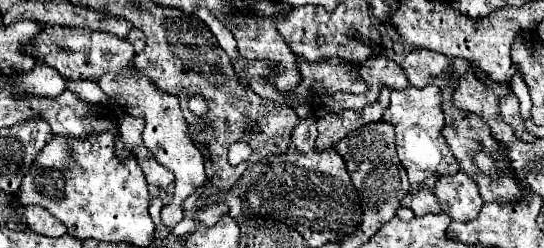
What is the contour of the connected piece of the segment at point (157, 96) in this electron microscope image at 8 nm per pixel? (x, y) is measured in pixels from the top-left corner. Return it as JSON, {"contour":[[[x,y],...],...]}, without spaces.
{"contour":[[[42,27],[40,35],[36,35],[32,41],[22,45],[22,51],[30,57],[36,57],[40,63],[54,67],[64,79],[88,79],[98,83],[98,87],[112,99],[118,99],[120,107],[132,117],[142,117],[146,121],[144,129],[144,145],[152,151],[156,161],[170,169],[176,175],[174,181],[174,199],[161,210],[161,219],[168,229],[172,229],[180,222],[184,210],[180,205],[184,199],[198,187],[206,185],[206,171],[204,171],[204,159],[202,153],[196,149],[194,141],[188,137],[188,123],[182,117],[180,101],[160,91],[148,77],[138,77],[138,73],[132,67],[134,49],[126,39],[112,37],[112,33],[100,33],[92,29],[80,29],[80,27]]]}

